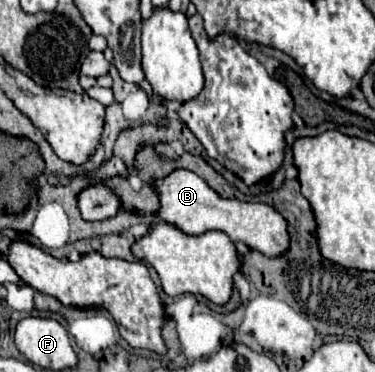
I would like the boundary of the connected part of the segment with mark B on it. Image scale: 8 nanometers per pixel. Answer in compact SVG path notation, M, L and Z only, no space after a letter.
M175 170L167 178L157 182L157 192L161 198L159 218L177 226L185 234L203 234L209 230L221 230L231 240L239 240L251 250L259 250L265 256L283 256L289 250L287 220L271 206L257 202L225 200L215 190L211 190L205 180L189 170Z

